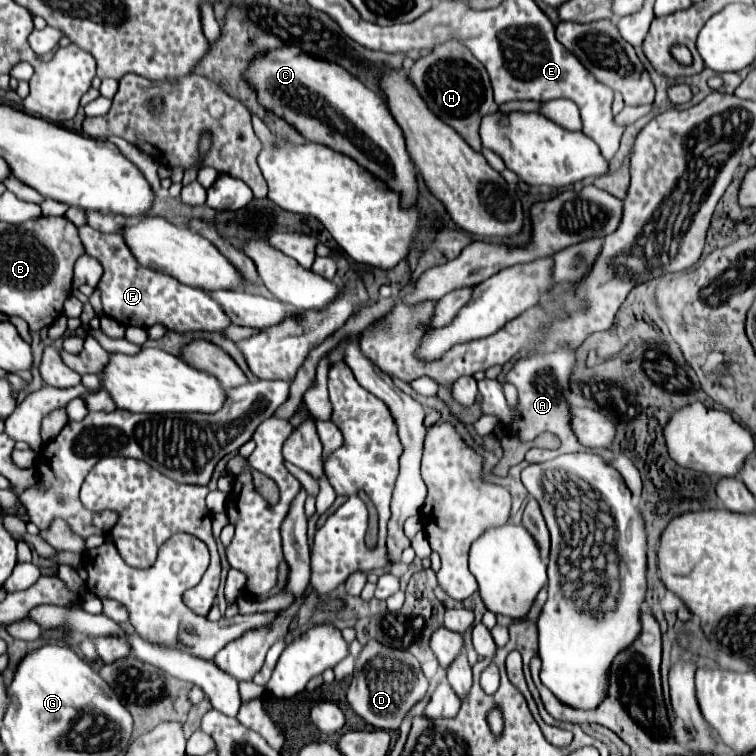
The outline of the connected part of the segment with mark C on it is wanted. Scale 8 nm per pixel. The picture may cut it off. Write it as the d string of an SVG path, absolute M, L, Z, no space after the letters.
M281 48L275 52L269 52L253 62L249 68L247 78L255 84L257 94L259 94L259 104L265 106L267 110L275 112L277 116L285 118L289 124L293 124L309 142L321 142L331 146L333 150L357 160L359 166L369 170L375 178L385 182L391 190L401 194L401 206L411 208L419 202L419 184L417 184L417 170L415 164L407 152L405 146L405 136L401 134L399 124L391 116L385 100L363 86L357 78L349 76L343 68L339 68L333 62L317 60L301 52L299 48Z

